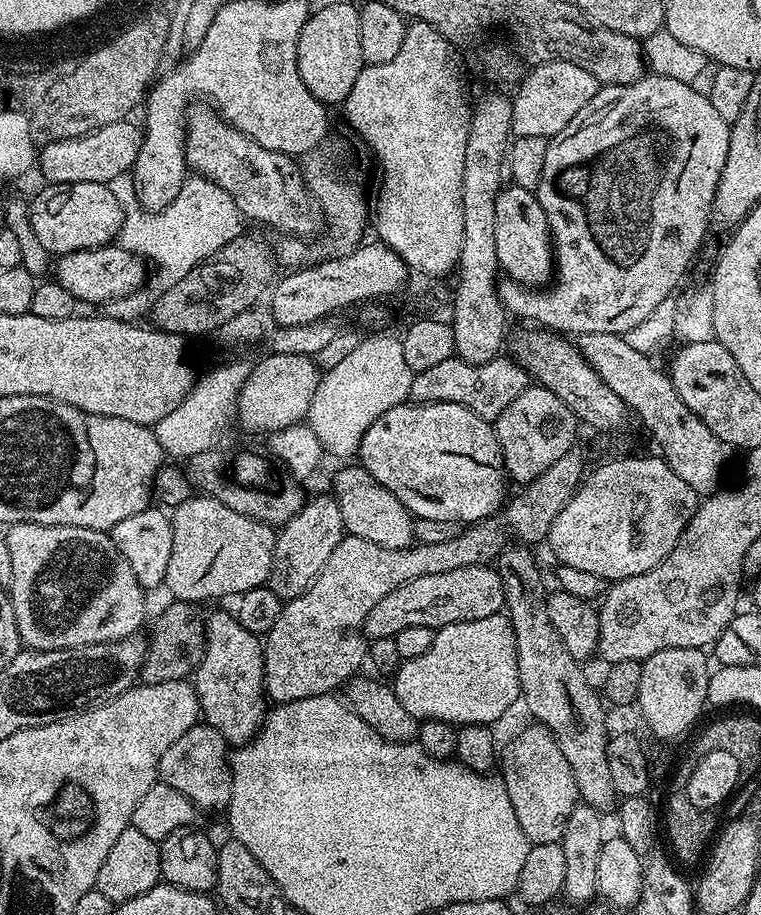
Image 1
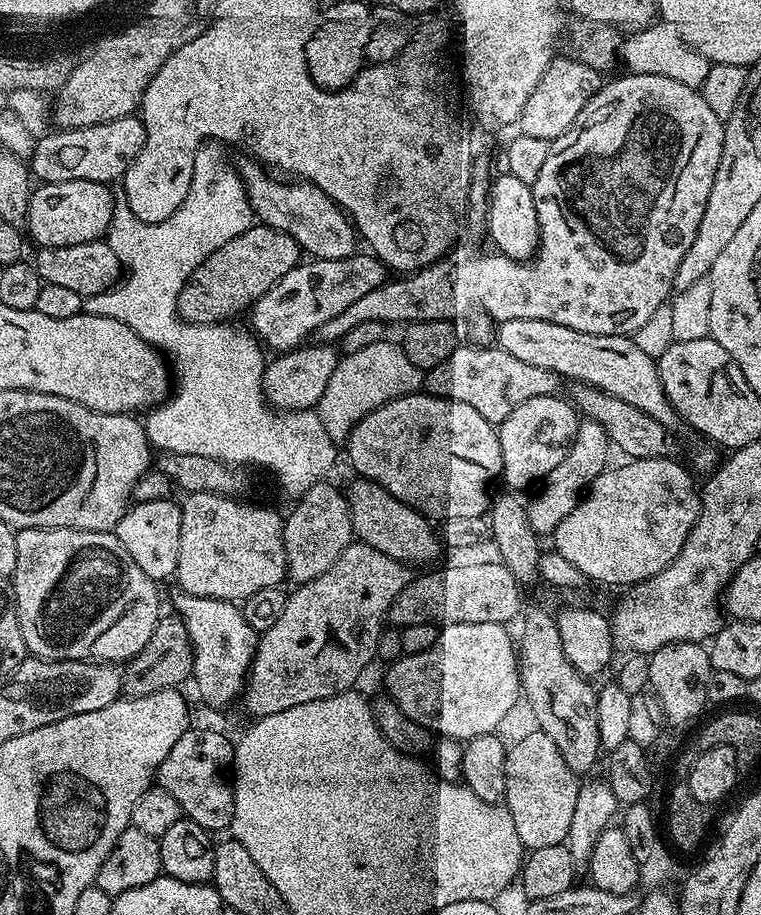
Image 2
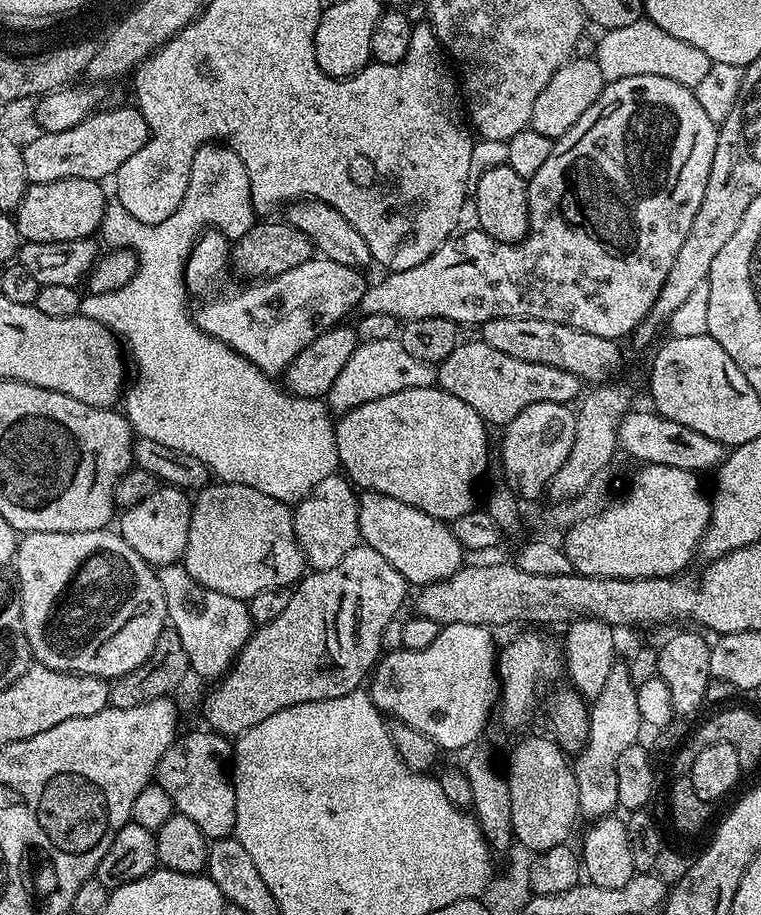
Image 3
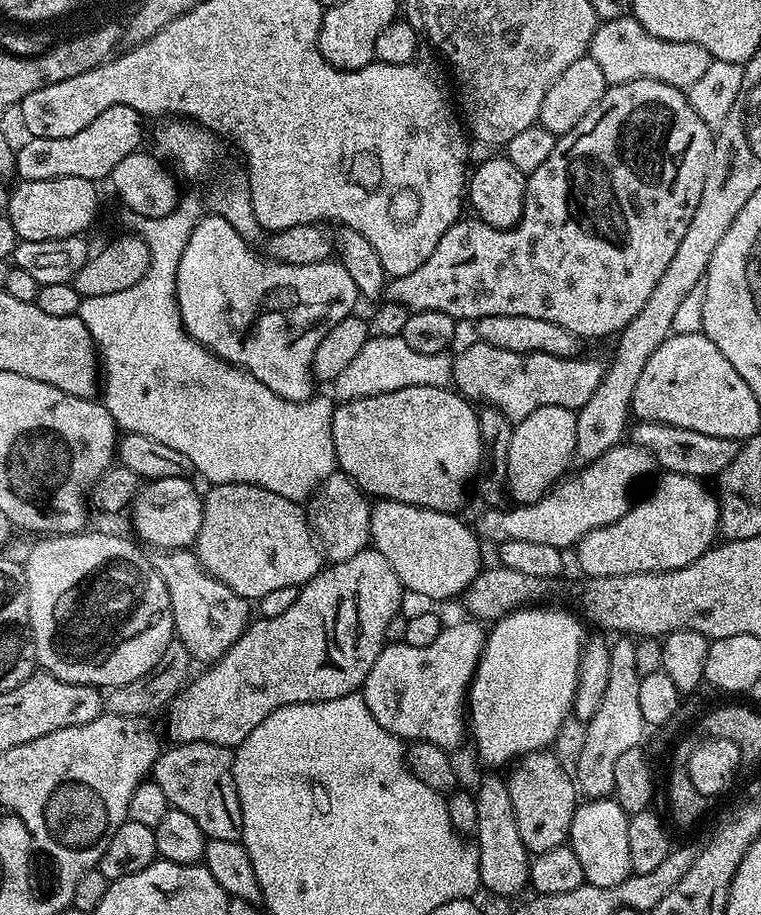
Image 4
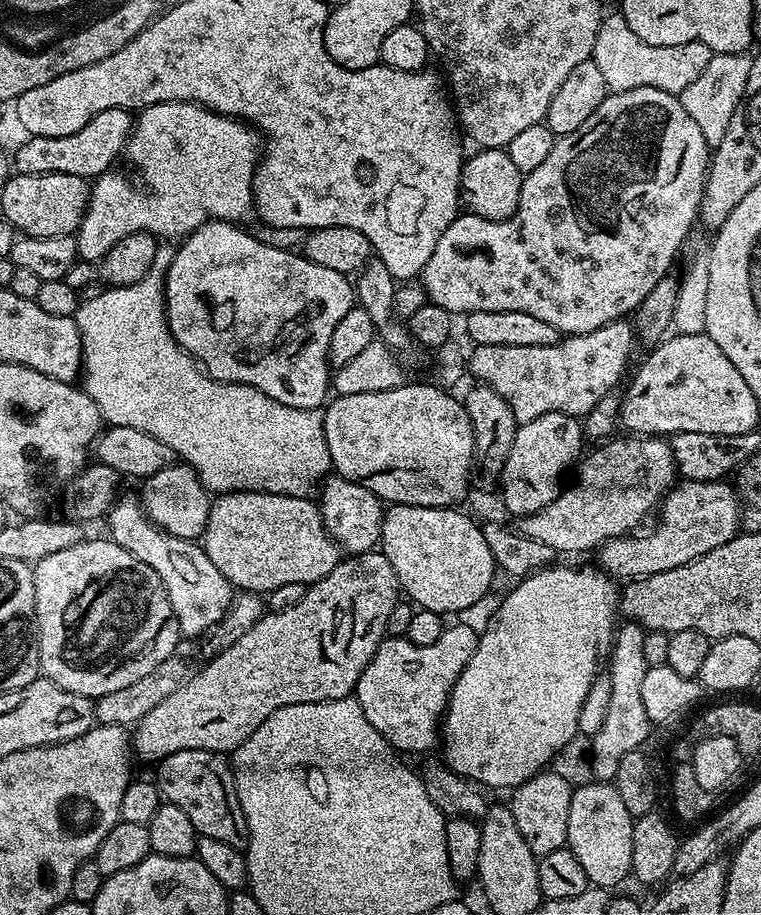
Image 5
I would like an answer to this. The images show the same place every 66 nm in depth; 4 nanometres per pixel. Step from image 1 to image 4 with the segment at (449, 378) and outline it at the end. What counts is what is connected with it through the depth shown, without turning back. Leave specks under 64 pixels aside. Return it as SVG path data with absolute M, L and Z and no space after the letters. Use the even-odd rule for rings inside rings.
M472 342L465 352L455 353L452 384L465 400L481 400L481 405L497 408L515 425L542 406L579 410L586 402L590 402L590 394L598 390L598 382L602 382L605 367L603 359L595 360L594 357L583 354L555 356L537 352L518 353Z

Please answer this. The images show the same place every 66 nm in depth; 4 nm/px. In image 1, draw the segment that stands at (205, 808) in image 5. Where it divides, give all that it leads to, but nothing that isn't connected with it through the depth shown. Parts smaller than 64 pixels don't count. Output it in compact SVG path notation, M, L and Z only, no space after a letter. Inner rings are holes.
M198 722L166 754L162 754L158 776L165 784L169 784L178 794L185 796L197 809L227 809L232 797L232 766L230 763L230 746L211 728L207 722Z

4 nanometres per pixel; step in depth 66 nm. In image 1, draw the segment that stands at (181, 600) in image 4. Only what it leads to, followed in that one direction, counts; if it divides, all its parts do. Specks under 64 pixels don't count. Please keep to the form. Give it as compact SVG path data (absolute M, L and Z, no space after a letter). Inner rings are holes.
M231 611L212 612L204 620L204 657L195 670L194 687L203 719L211 728L218 730L218 734L222 734L229 746L249 744L260 732L266 715L264 645L261 637L250 634L250 630L246 630L246 626L237 622Z

